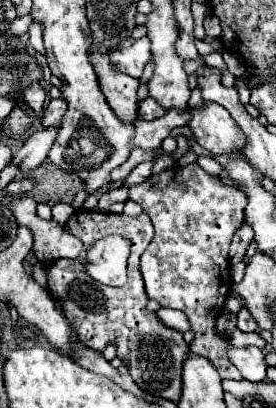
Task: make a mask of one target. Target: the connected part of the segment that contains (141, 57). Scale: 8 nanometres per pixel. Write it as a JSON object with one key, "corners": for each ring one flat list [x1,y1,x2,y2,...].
{"corners":[[144,36,140,40,136,40,132,46,128,48,120,48,120,50,112,50,110,52,114,64,120,68,120,72,126,72,132,78,140,78,144,66,148,64,148,56,150,56,150,40]]}

